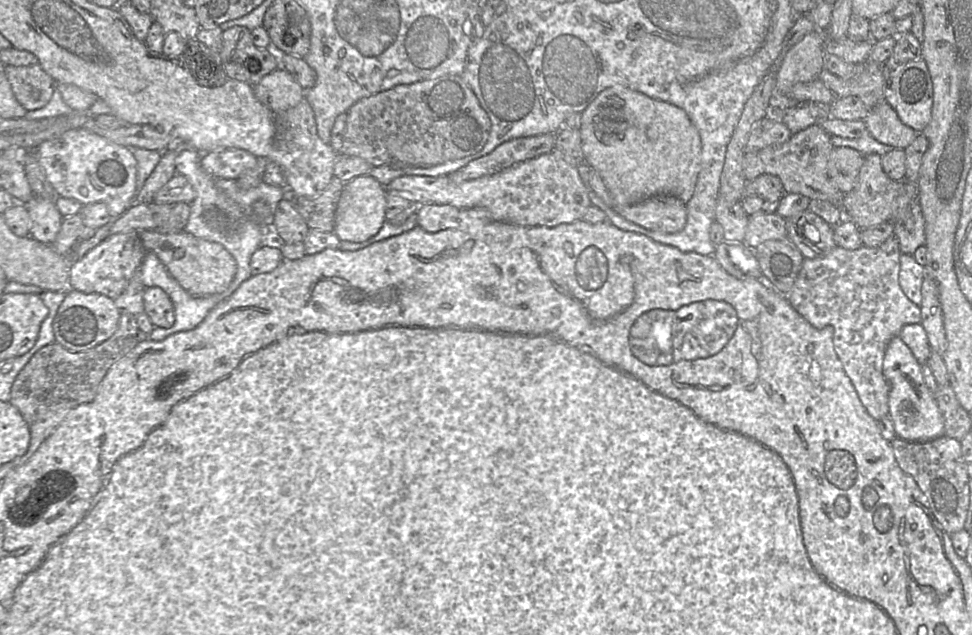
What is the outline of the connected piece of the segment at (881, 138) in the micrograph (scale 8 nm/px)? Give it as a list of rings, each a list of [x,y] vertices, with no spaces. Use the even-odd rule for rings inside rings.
[[[881,101],[868,110],[864,123],[876,141],[894,149],[904,150],[918,135],[915,130],[901,122],[897,113],[886,101]]]

